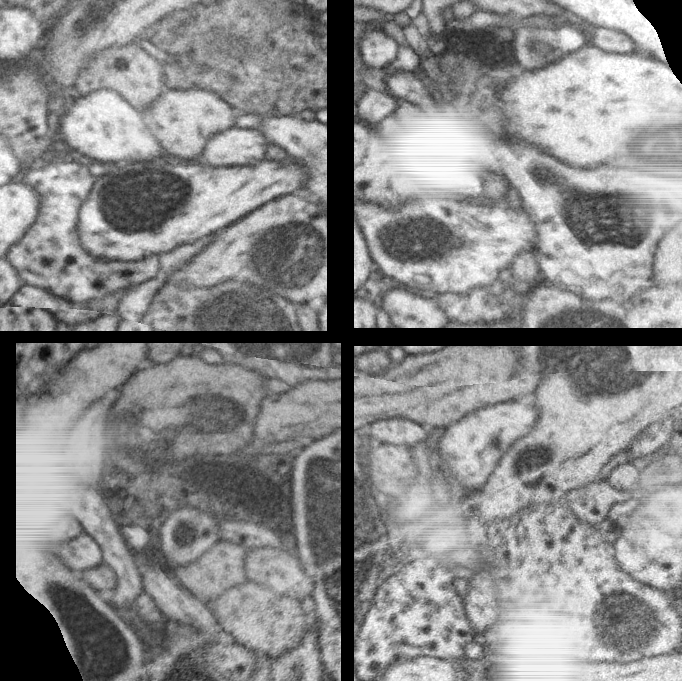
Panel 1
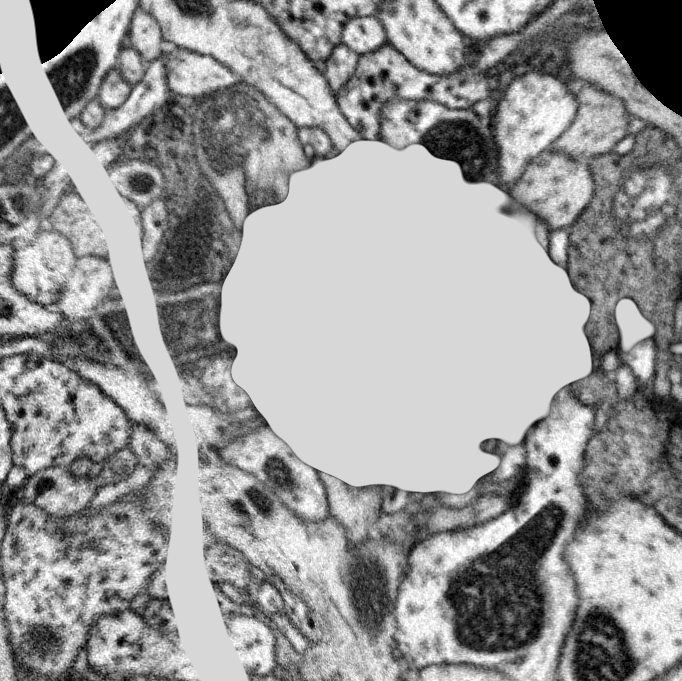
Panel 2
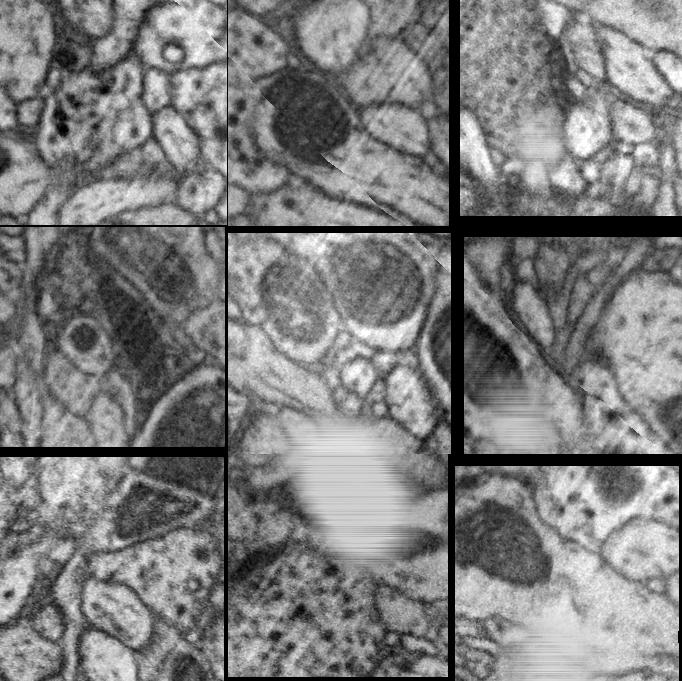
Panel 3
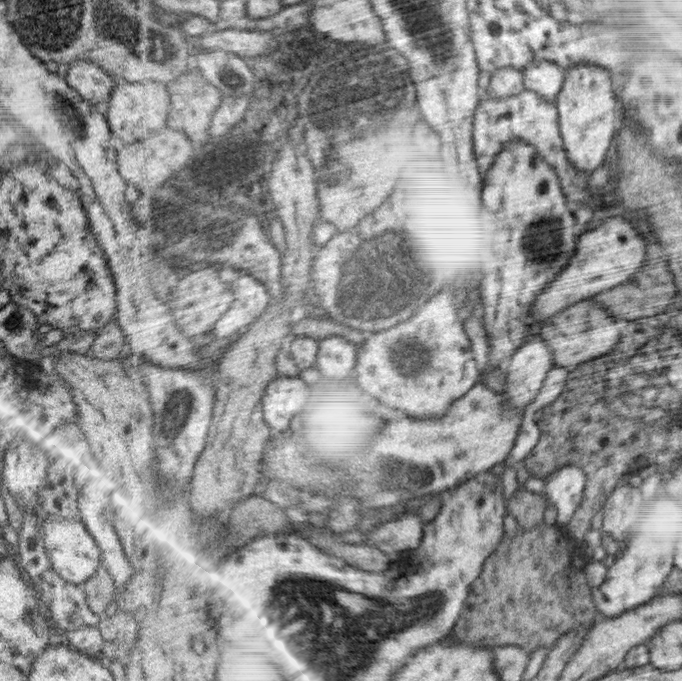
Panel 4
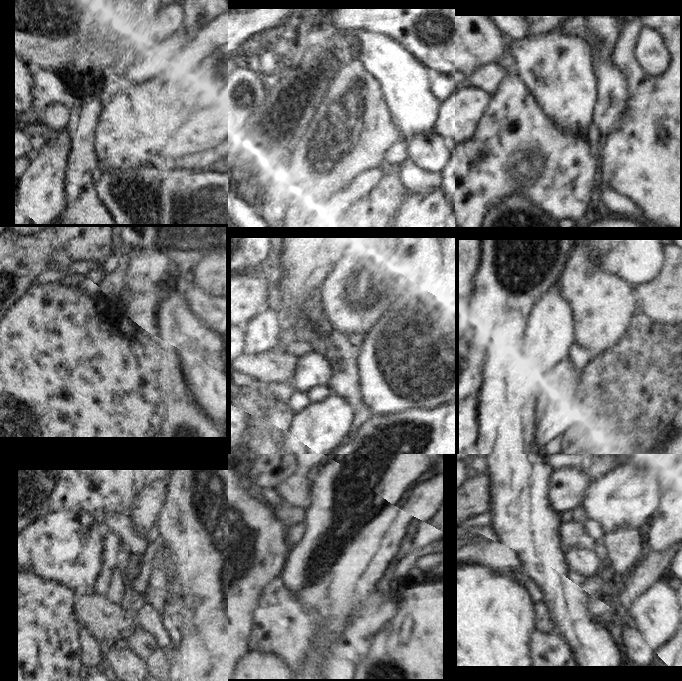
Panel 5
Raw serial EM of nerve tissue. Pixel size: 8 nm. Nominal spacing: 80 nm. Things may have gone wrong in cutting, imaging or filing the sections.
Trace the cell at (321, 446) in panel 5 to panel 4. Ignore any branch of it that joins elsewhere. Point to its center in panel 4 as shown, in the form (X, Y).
(286, 396)

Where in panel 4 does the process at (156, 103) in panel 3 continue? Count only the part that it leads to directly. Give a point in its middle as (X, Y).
(547, 79)

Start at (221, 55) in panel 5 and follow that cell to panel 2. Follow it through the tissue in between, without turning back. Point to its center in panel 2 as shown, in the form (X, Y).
(84, 222)

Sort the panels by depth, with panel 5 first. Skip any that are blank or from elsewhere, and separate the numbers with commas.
5, 3, 1, 2, 4

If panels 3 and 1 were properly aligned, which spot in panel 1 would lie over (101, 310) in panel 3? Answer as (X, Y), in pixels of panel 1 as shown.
(178, 494)

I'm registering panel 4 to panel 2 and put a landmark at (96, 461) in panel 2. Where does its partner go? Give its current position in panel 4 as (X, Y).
(68, 323)

